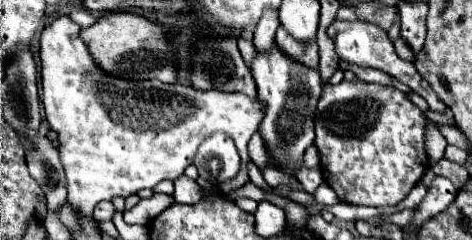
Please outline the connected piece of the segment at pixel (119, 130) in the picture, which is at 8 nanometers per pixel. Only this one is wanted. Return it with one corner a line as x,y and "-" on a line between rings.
59,17
43,29
41,79
45,117
51,129
59,133
59,151
67,173
69,203
71,207
75,207
75,211
79,211
79,215
83,215
83,219
93,221
93,209
103,199
113,199
117,195
129,197
139,189
155,187
163,179
177,179
179,175
183,175
185,167
193,163
199,143
215,131
223,131
229,137
233,137
241,159
249,161
247,143
251,135
257,131
259,119
263,119
263,101
243,93
223,93
217,89
197,91
193,87
185,87
179,83
167,85
157,79
115,79
95,65
85,43
79,39
79,29
81,27
73,23
69,17

